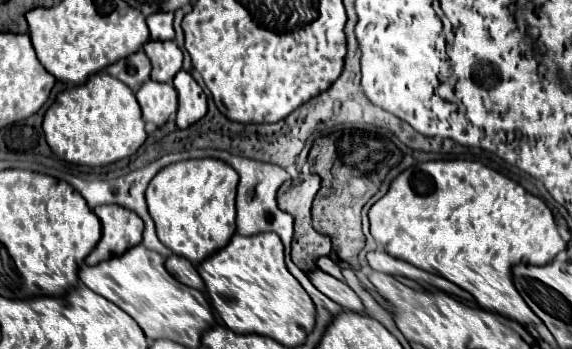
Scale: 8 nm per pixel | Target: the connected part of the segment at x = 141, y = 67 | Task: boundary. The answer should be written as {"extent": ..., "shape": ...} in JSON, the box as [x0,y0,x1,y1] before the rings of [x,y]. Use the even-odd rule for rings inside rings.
{"extent":[105,50,152,90],"shape":[[[143,50],[117,60],[115,64],[105,68],[111,76],[119,78],[121,82],[125,82],[131,90],[137,90],[143,82],[151,79],[152,65],[147,58],[147,54]]]}

